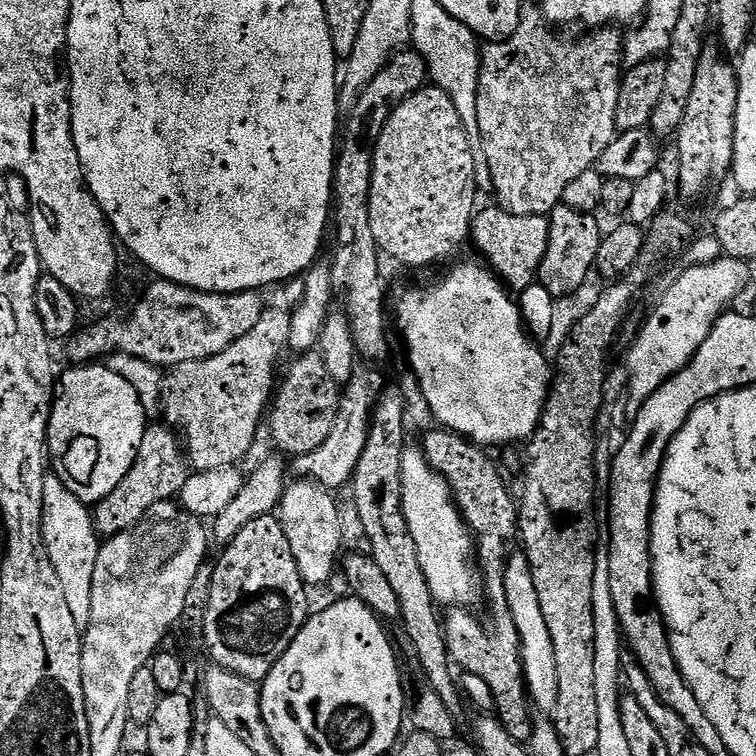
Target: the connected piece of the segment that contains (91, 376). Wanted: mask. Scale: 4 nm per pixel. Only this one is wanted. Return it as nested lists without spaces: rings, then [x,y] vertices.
[[[93,362],[69,369],[61,380],[59,377],[58,395],[52,402],[48,423],[48,458],[51,471],[66,486],[66,490],[70,490],[70,494],[74,494],[82,503],[95,506],[112,493],[126,474],[130,474],[130,466],[134,466],[138,446],[142,446],[150,420],[130,382],[103,363]]]

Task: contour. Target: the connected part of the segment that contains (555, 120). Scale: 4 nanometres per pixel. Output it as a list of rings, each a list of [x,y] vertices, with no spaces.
[[[525,3],[520,9],[520,21],[518,30],[508,40],[503,42],[492,42],[483,49],[480,57],[480,81],[478,82],[478,130],[480,138],[479,147],[484,147],[482,152],[483,163],[490,170],[492,179],[492,191],[499,207],[505,212],[513,212],[519,216],[548,216],[560,205],[564,199],[566,186],[578,178],[578,174],[586,174],[595,169],[598,158],[610,142],[618,135],[616,131],[616,115],[618,114],[618,94],[620,93],[620,78],[622,75],[622,36],[615,27],[605,26],[599,30],[587,33],[585,40],[559,40],[552,32],[543,12],[535,3]]]

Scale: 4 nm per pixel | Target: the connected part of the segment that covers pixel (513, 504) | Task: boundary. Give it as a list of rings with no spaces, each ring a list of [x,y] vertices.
[[[439,430],[440,432],[432,432],[425,438],[422,443],[422,451],[428,457],[429,462],[435,472],[439,472],[441,476],[447,480],[448,485],[452,487],[452,495],[454,503],[460,510],[461,516],[464,518],[468,531],[474,537],[474,556],[478,561],[478,567],[482,573],[484,582],[484,596],[486,600],[492,603],[492,617],[483,624],[473,613],[467,608],[454,608],[443,617],[444,637],[448,643],[448,655],[453,665],[459,666],[464,672],[478,675],[482,678],[496,699],[494,709],[495,715],[498,717],[504,729],[508,731],[515,740],[528,742],[532,739],[532,729],[534,727],[534,712],[530,707],[530,697],[524,681],[524,668],[520,659],[520,640],[518,630],[515,628],[514,618],[507,606],[506,590],[503,588],[504,567],[508,563],[510,550],[508,543],[515,541],[518,536],[518,500],[508,489],[508,480],[504,477],[504,472],[487,456],[483,447],[477,446],[462,436],[456,435],[455,432],[447,430]]]

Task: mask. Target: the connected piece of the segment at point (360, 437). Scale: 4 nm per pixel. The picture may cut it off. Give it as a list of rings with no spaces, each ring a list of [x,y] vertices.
[[[360,374],[353,375],[352,379],[343,385],[340,413],[334,422],[334,430],[330,432],[330,438],[326,438],[326,442],[313,452],[305,452],[295,457],[295,475],[300,478],[310,478],[329,490],[337,490],[336,488],[342,487],[343,484],[344,487],[351,485],[358,460],[362,458],[362,452],[366,450],[368,431],[372,425],[373,403],[374,391],[372,392],[371,382]]]

